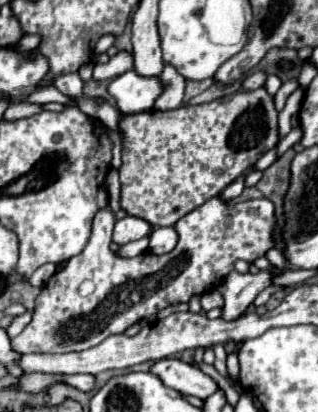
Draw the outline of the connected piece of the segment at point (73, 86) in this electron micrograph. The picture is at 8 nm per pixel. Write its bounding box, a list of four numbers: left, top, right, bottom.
[51,72,83,96]

